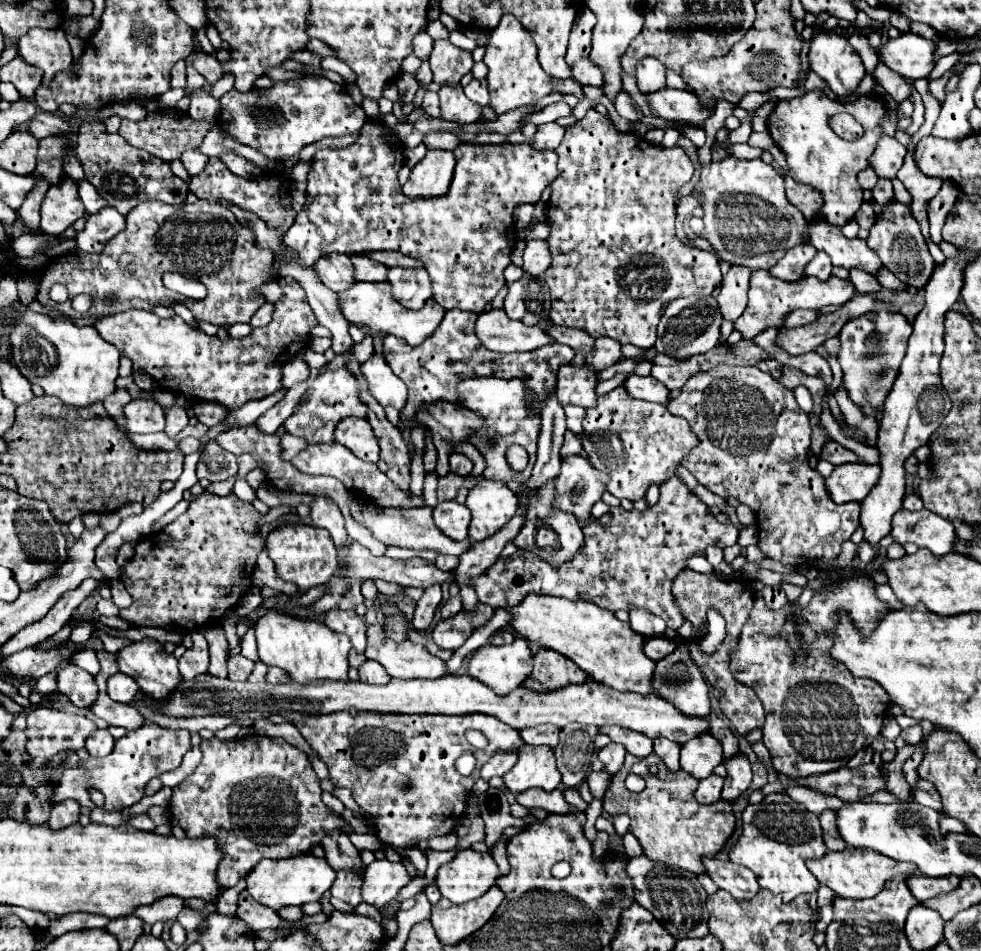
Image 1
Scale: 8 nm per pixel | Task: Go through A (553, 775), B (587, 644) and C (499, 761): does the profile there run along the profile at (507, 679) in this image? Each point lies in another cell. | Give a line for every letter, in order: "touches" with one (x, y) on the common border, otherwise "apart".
A: apart
B: touches (523, 638)
C: apart

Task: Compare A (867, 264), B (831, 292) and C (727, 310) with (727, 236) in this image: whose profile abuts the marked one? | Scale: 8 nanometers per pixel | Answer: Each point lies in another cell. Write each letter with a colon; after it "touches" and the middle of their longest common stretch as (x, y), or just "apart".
A: touches (807, 230)
B: touches (760, 269)
C: touches (742, 265)

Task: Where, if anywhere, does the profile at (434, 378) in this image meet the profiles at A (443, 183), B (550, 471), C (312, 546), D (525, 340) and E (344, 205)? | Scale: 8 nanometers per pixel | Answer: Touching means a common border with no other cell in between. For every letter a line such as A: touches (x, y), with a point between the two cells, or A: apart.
A: apart
B: touches (544, 402)
C: apart
D: touches (496, 351)
E: touches (462, 310)

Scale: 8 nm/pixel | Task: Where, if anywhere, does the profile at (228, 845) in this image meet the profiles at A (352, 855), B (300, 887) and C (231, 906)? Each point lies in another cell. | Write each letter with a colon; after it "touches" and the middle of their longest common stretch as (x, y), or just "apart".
A: touches (327, 834)
B: touches (275, 859)
C: touches (233, 886)

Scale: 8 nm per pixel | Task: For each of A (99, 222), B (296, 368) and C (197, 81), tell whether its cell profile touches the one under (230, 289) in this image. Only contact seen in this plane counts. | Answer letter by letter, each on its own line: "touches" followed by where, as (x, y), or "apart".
A: touches (106, 242)
B: apart
C: apart

